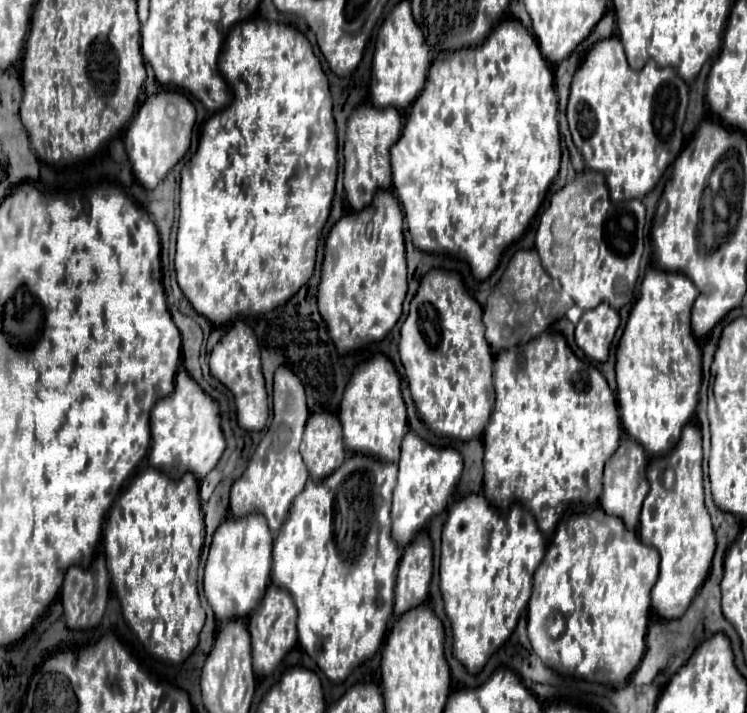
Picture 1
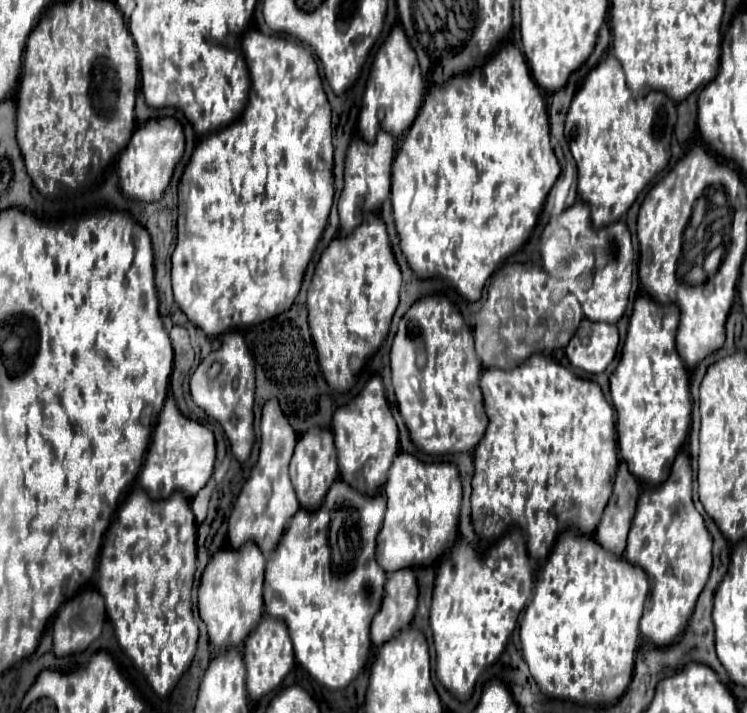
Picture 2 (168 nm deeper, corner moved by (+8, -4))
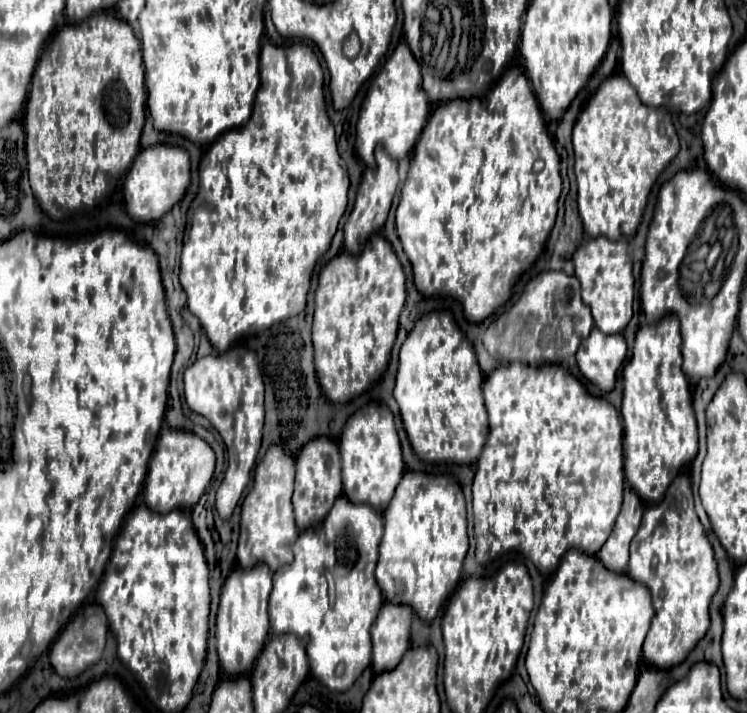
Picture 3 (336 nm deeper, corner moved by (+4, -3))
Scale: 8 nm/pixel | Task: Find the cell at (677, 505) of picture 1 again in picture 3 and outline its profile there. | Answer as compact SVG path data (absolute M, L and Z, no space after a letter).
M680 473L666 497L644 511L642 525L630 545L628 575L648 585L654 603L654 619L644 641L644 657L658 669L668 669L686 659L692 647L706 635L708 605L718 589L714 549L694 511L690 479Z

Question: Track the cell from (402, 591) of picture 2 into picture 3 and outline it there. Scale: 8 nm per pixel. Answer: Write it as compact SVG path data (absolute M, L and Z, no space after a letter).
M384 601L374 625L372 625L372 669L376 673L382 673L382 669L394 669L394 665L398 665L398 661L402 659L402 653L406 653L406 649L410 647L410 623L412 623L414 611L410 609L410 605L402 605L402 603L392 603L392 601Z

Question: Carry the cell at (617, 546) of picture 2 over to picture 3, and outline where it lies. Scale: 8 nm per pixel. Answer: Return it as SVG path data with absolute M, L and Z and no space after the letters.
M626 489L622 511L616 519L616 525L614 525L608 541L602 545L602 549L598 553L598 559L610 571L616 571L616 573L626 571L626 567L628 567L628 547L630 547L630 541L640 527L642 513L644 513L642 499L634 491Z

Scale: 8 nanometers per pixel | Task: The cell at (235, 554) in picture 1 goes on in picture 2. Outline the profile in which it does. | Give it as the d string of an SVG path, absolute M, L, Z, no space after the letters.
M246 542L240 550L220 550L206 566L198 590L198 612L208 626L208 638L214 650L226 652L230 648L240 648L250 636L250 630L254 630L254 626L260 622L264 614L264 564L266 560L258 546Z

